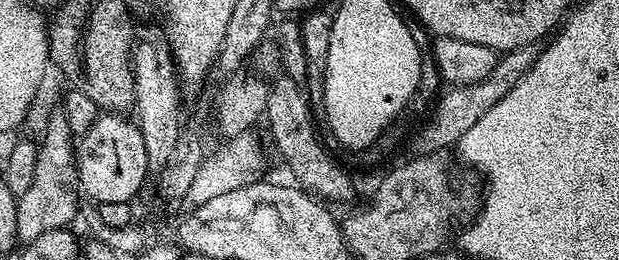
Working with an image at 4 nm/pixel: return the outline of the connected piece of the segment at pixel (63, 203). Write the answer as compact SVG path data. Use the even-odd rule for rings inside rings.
M54 108L47 116L42 134L32 184L28 192L17 195L16 232L19 243L22 244L37 240L38 237L44 236L44 232L69 227L70 221L74 217L77 219L80 214L76 135L68 128L68 120L64 120L61 109Z

